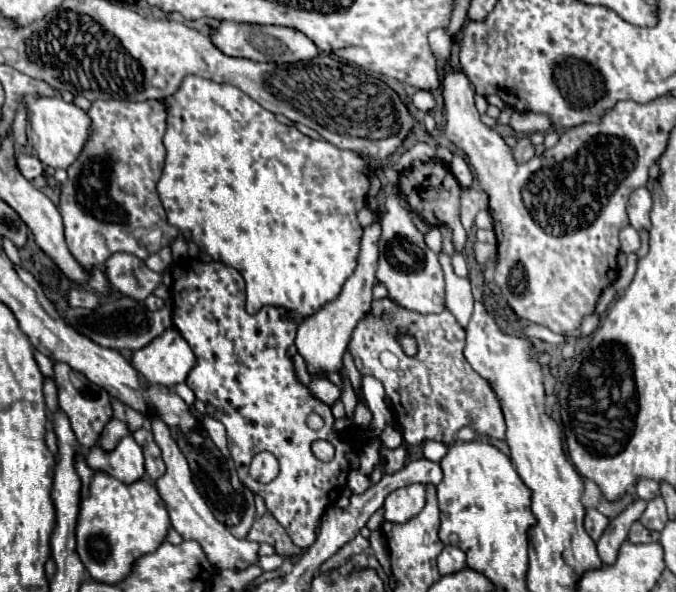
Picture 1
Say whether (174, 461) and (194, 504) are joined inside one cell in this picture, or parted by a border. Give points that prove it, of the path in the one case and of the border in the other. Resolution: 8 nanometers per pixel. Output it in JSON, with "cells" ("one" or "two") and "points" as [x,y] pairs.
{"cells":"one","points":[[181,484]]}

